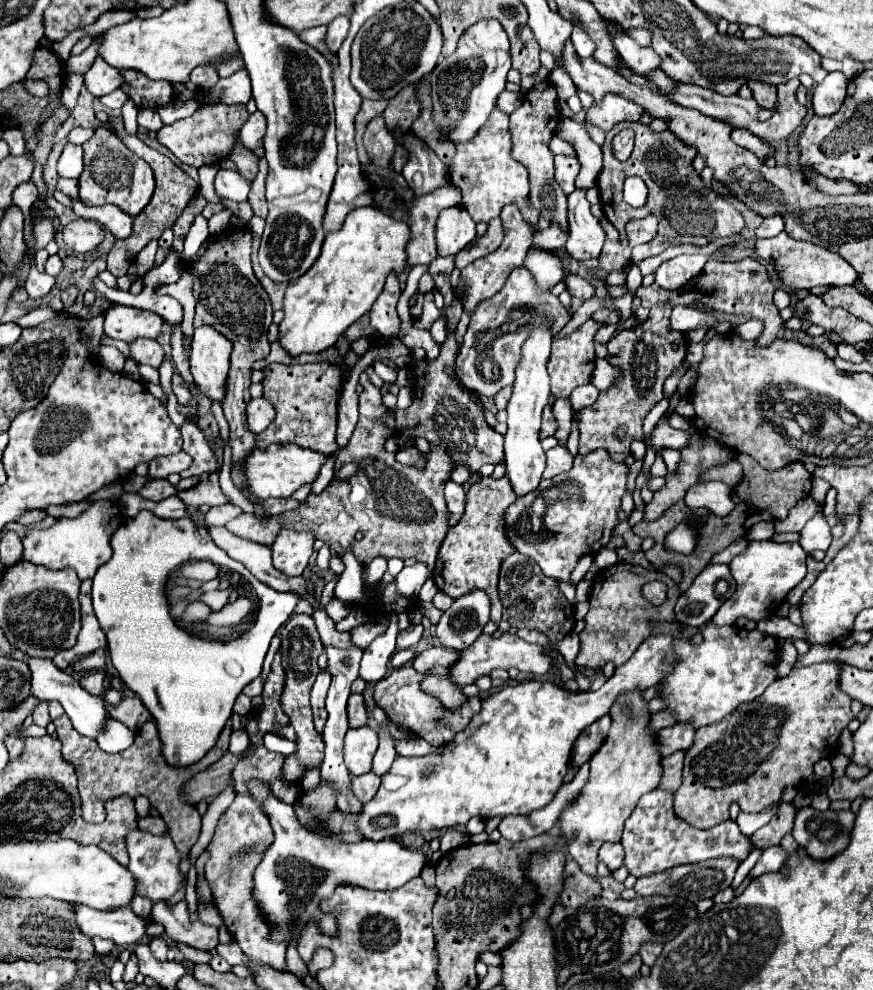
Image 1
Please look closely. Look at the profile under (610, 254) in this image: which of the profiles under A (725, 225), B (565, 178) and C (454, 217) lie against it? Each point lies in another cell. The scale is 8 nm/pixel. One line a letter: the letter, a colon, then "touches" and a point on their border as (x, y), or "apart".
A: touches (617, 231)
B: apart
C: apart

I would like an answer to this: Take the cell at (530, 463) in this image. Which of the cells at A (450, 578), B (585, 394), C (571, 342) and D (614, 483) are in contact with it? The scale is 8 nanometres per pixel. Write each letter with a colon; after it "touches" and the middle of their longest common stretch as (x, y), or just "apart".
A: touches (511, 485)
B: apart
C: touches (549, 369)
D: touches (531, 491)

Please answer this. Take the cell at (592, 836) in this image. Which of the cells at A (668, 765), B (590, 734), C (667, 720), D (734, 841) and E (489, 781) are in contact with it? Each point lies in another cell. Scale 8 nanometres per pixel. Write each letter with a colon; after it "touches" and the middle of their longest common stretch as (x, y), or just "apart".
A: touches (660, 772)
B: touches (606, 737)
C: touches (648, 725)
D: touches (632, 811)
E: touches (622, 694)

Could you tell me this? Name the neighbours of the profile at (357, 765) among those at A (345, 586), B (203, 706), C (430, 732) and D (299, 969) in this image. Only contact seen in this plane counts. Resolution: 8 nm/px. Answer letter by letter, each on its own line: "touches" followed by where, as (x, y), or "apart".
A: apart
B: apart
C: apart
D: apart

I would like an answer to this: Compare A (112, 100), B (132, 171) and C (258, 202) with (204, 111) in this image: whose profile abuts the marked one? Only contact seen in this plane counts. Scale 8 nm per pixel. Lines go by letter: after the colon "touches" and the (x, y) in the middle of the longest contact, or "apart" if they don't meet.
A: apart
B: apart
C: apart

